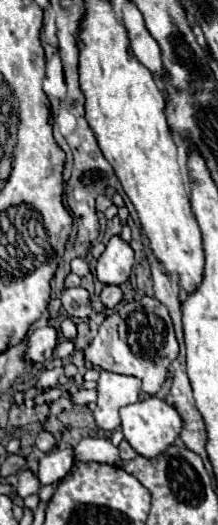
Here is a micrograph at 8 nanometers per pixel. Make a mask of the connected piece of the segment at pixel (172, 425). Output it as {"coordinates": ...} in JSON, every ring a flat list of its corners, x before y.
{"coordinates":[[151,397,133,405,127,405,121,409,121,429,129,445,145,459,157,459,163,455,169,447,173,447,179,439,179,433,183,429,183,419,177,413,177,409,169,403,165,403,159,397]]}

